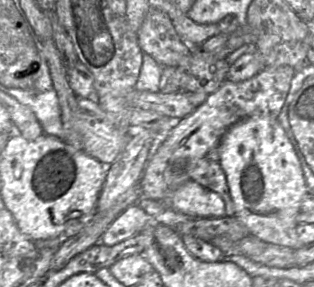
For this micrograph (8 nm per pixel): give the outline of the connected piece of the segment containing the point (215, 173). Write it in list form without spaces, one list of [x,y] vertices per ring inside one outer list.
[[[199,159],[190,174],[190,180],[220,195],[225,203],[225,216],[234,216],[234,204],[229,192],[226,175],[219,162]]]

